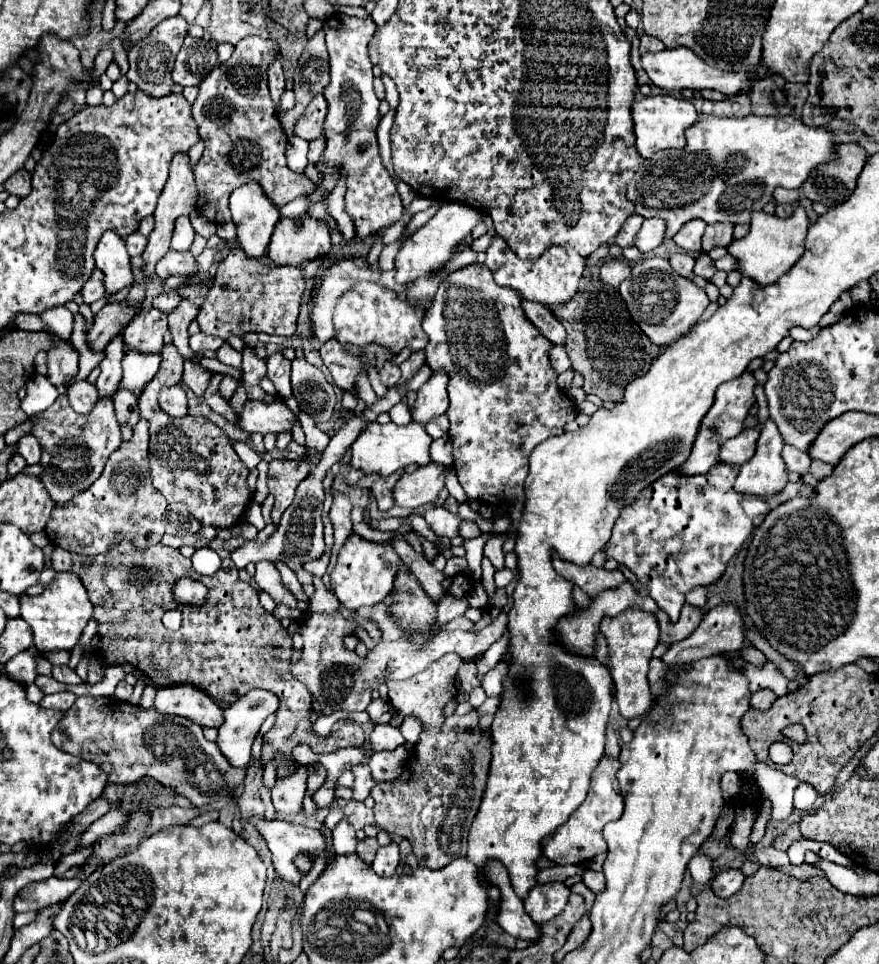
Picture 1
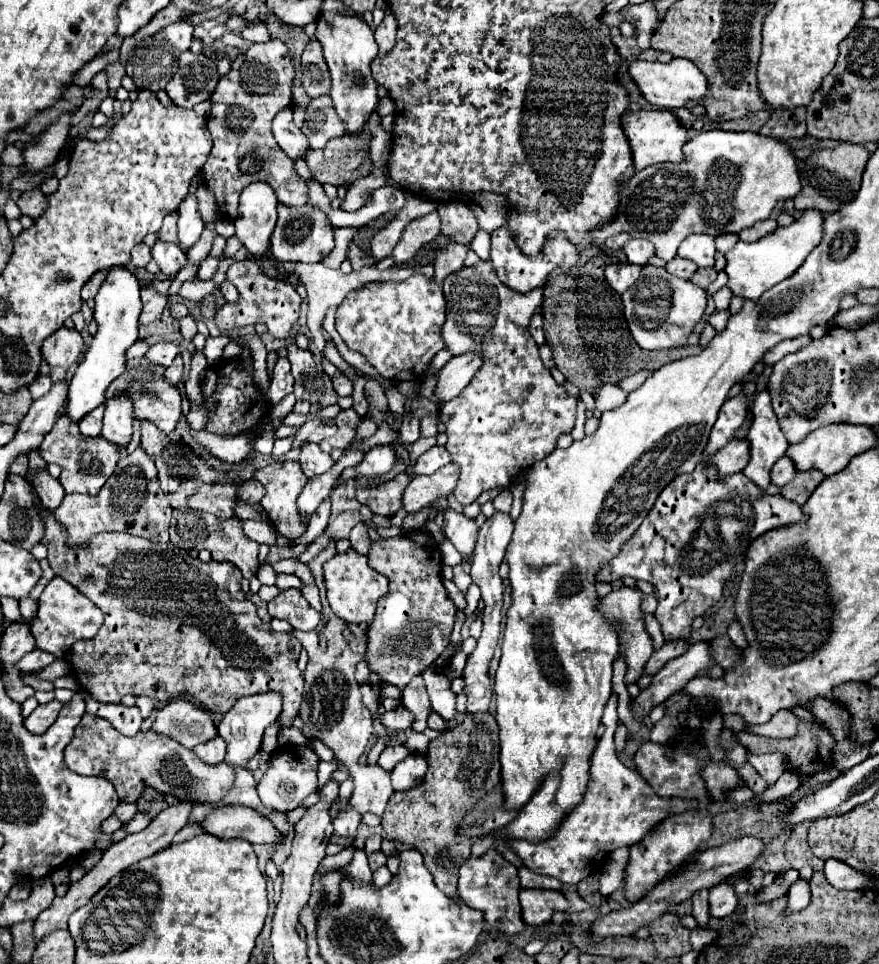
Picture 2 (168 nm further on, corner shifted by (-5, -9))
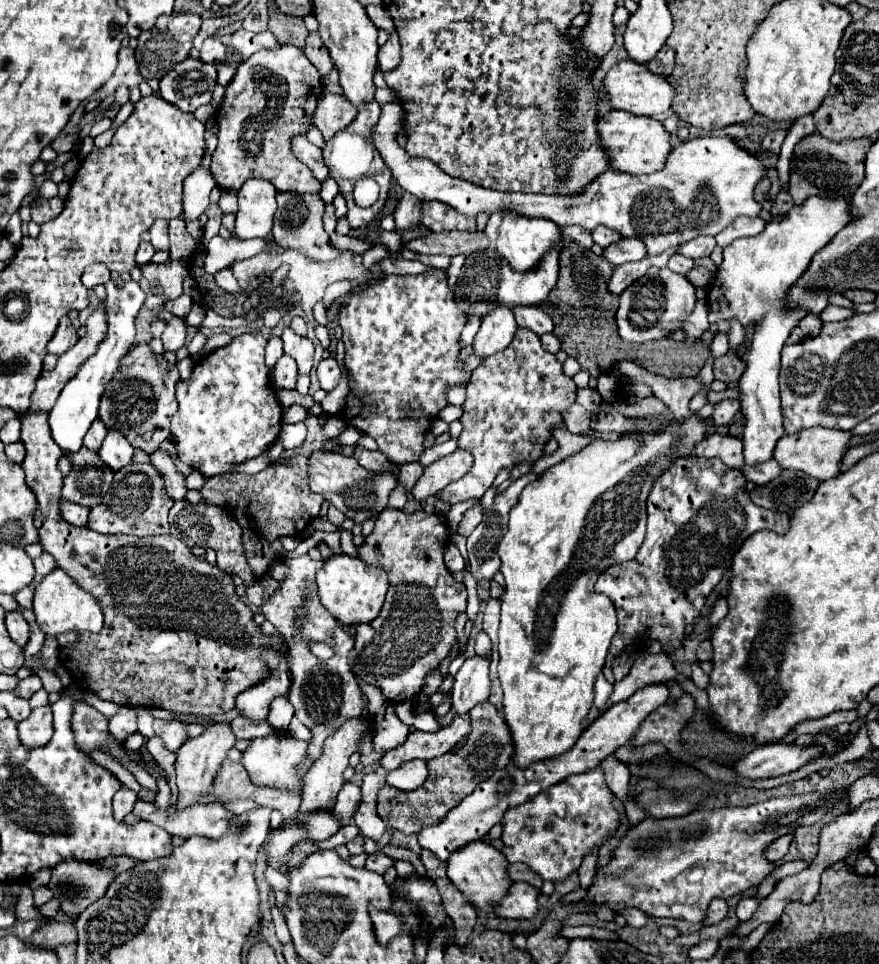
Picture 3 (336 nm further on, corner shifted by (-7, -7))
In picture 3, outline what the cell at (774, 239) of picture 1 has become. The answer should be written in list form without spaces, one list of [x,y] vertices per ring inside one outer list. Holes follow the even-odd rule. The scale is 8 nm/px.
[[[808,198],[802,206],[790,210],[790,218],[766,224],[764,232],[752,238],[738,238],[724,248],[724,262],[708,286],[710,322],[738,318],[742,326],[754,326],[750,350],[744,356],[746,370],[740,378],[740,406],[746,418],[742,434],[744,460],[748,466],[768,462],[776,442],[786,434],[782,422],[778,372],[780,350],[790,330],[804,316],[802,310],[784,310],[786,290],[802,276],[812,256],[830,242],[830,238],[848,222],[848,200]]]

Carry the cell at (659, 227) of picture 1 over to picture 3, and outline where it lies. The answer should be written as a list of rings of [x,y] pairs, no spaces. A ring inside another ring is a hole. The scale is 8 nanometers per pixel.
[[[622,238],[608,248],[604,248],[604,258],[612,266],[620,266],[626,262],[636,262],[646,256],[646,246],[642,246],[642,240],[638,238]]]

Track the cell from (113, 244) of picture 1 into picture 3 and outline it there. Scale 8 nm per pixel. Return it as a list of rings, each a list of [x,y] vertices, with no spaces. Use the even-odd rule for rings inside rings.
[[[106,282],[106,338],[98,344],[98,350],[80,366],[76,376],[66,382],[64,390],[58,396],[58,402],[48,414],[50,430],[54,442],[66,450],[66,452],[76,452],[82,446],[82,438],[88,432],[90,424],[98,418],[98,406],[100,398],[106,390],[106,384],[110,378],[114,378],[114,372],[118,372],[118,366],[122,358],[130,352],[134,340],[136,340],[136,316],[140,308],[144,306],[146,294],[138,284],[110,284]]]

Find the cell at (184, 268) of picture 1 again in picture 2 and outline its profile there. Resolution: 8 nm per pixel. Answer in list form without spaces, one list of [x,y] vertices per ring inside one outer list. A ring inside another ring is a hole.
[[[156,240],[152,246],[152,258],[160,264],[160,272],[166,276],[178,272],[186,264],[186,254],[178,246],[162,240]]]

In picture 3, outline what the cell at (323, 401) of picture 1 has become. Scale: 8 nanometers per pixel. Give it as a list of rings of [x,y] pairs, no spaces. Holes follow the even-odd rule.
[[[284,328],[282,342],[284,342],[284,352],[296,360],[298,374],[310,374],[312,358],[314,358],[314,344],[304,336],[298,336],[292,328]]]

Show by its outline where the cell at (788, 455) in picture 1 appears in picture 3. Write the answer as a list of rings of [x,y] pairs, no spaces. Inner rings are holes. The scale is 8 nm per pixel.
[[[770,460],[770,462],[758,464],[758,466],[744,466],[742,472],[744,472],[746,480],[756,482],[756,484],[766,484],[766,482],[772,482],[774,478],[778,478],[782,468],[778,466],[778,462]]]

